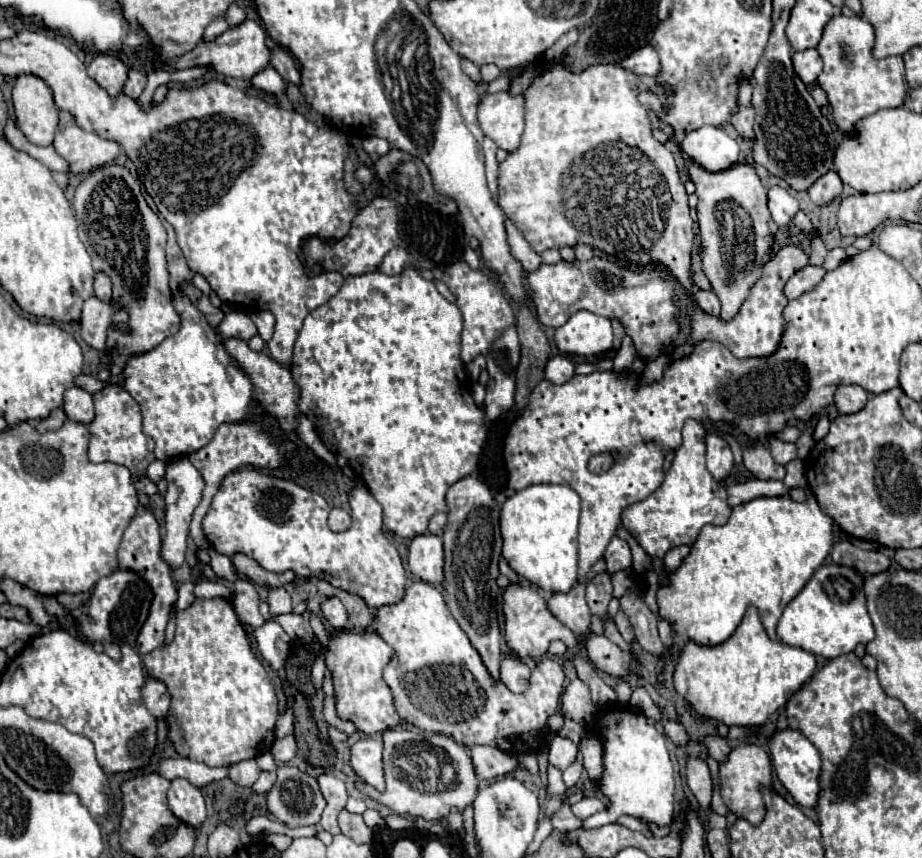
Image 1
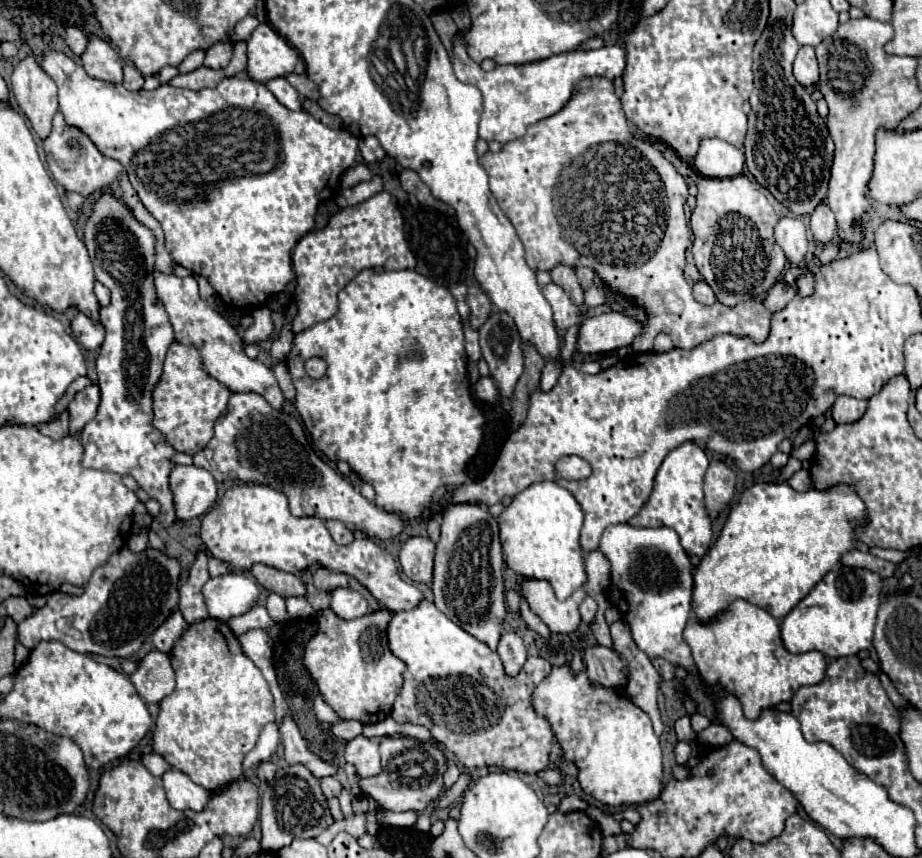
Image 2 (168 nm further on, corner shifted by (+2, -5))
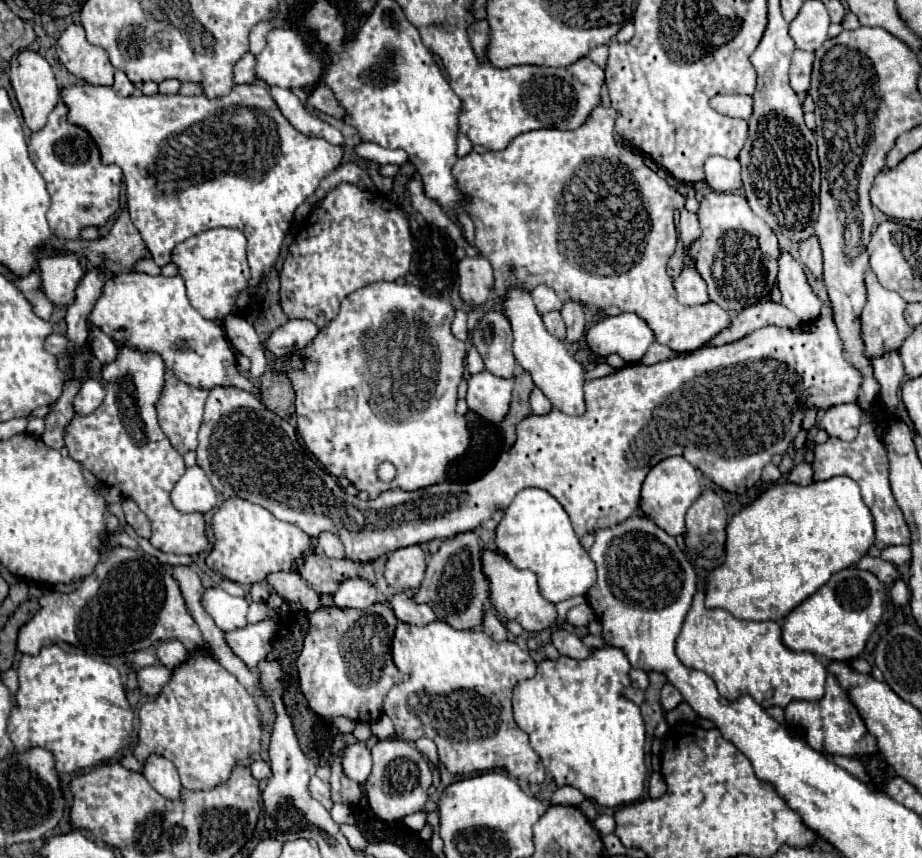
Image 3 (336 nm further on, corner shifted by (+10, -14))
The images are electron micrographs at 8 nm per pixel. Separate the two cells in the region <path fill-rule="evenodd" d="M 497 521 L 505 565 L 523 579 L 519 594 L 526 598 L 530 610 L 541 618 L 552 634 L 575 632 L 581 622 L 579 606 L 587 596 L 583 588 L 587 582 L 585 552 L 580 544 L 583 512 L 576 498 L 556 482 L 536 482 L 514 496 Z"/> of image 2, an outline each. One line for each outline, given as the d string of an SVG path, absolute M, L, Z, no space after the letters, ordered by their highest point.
M552 481L536 482L514 496L497 521L505 565L522 579L547 580L560 601L587 582L585 552L580 544L583 512L569 490Z
M524 578L519 594L526 598L530 610L541 618L552 634L575 632L581 622L579 606L587 596L584 588L578 588L564 601L556 598L547 580Z

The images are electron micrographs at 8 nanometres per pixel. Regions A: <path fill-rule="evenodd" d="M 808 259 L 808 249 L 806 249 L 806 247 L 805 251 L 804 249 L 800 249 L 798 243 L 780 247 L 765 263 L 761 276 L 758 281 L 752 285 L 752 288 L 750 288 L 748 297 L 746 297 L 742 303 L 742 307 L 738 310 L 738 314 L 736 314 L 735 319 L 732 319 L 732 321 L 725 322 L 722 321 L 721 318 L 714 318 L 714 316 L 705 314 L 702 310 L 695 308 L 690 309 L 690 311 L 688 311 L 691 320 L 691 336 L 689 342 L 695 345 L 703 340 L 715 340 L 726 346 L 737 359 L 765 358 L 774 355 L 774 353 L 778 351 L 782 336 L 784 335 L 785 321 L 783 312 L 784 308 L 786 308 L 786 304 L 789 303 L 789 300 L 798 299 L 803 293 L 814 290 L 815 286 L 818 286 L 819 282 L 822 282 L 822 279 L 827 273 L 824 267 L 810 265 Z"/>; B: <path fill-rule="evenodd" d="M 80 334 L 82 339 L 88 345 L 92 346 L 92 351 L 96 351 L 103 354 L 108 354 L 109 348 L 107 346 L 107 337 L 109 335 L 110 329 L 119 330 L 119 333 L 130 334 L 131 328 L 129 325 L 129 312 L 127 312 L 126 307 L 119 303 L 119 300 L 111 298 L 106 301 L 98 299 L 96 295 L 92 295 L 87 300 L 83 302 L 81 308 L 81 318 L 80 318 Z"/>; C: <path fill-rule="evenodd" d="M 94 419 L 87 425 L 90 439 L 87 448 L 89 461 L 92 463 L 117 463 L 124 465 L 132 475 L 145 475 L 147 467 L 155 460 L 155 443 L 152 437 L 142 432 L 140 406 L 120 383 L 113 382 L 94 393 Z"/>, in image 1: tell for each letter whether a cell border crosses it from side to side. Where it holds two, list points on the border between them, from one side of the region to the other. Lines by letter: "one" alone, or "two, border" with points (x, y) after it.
A: two, border (808, 265), (800, 268), (783, 286), (783, 293), (788, 300)
B: one
C: one

